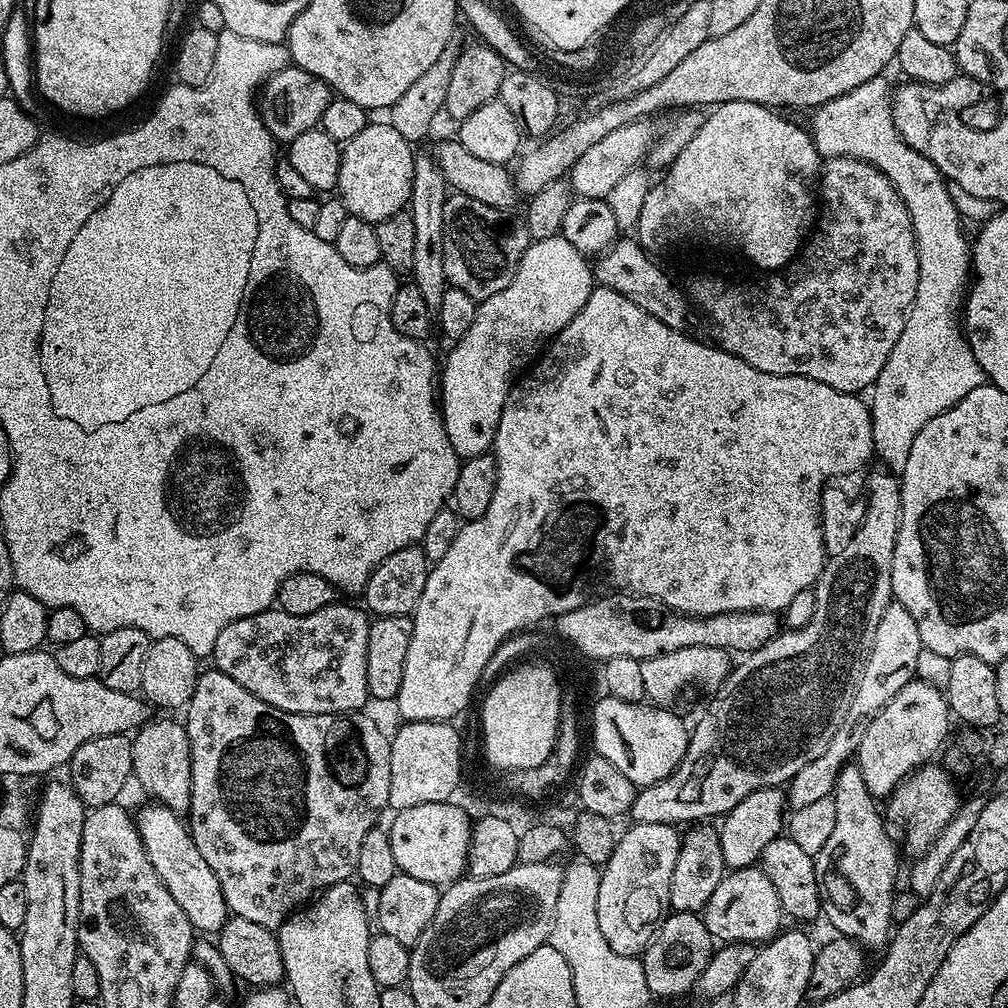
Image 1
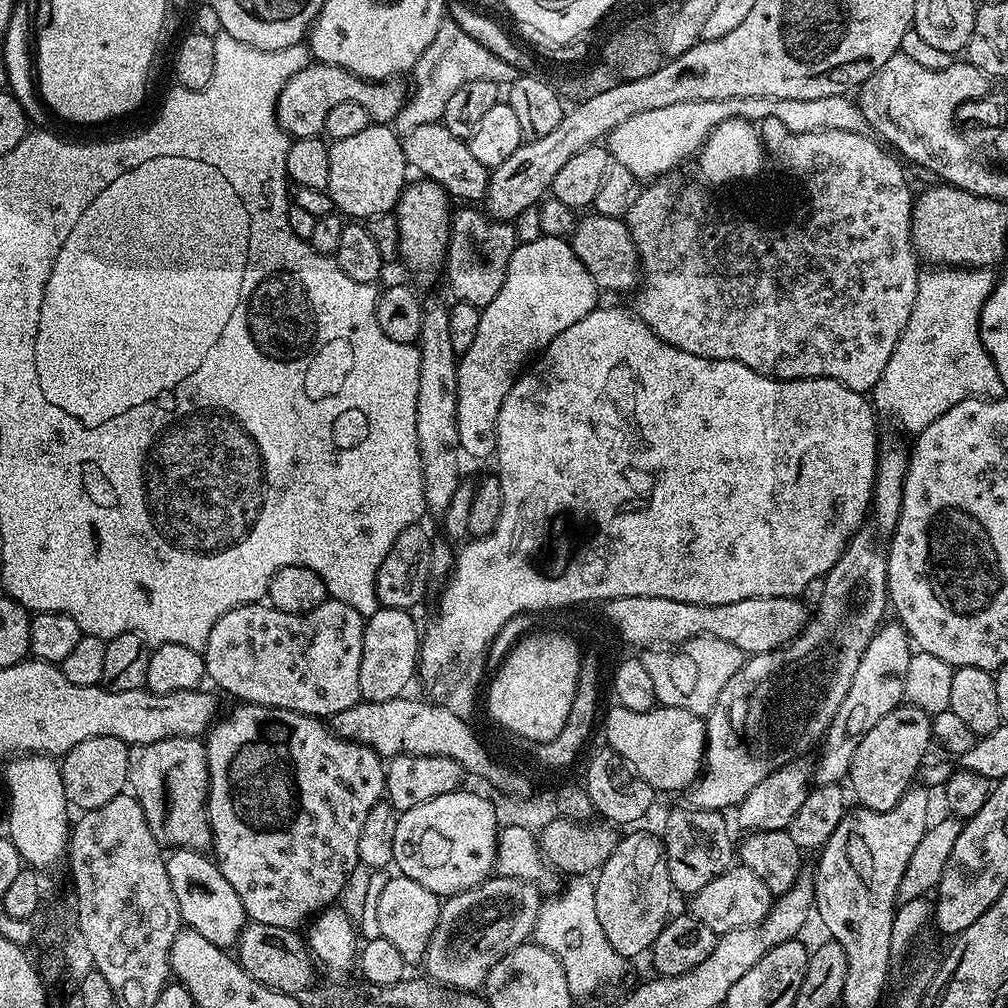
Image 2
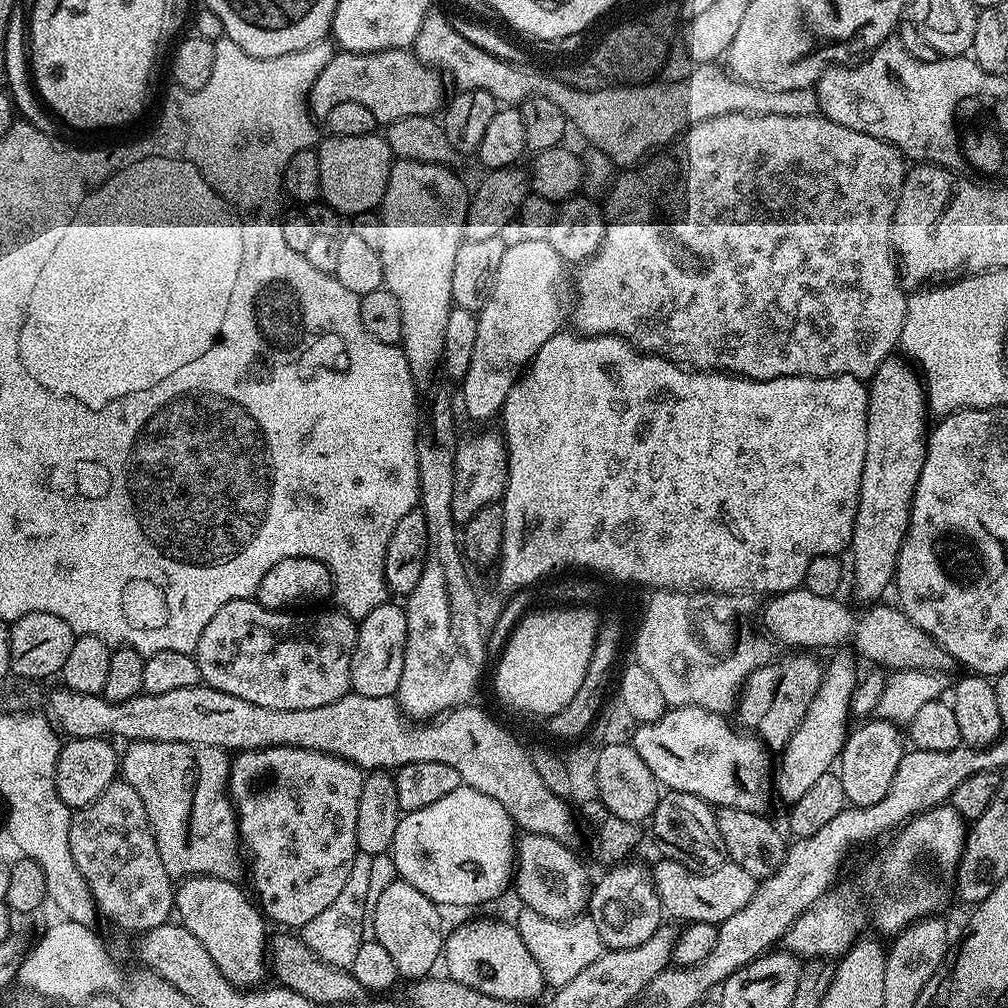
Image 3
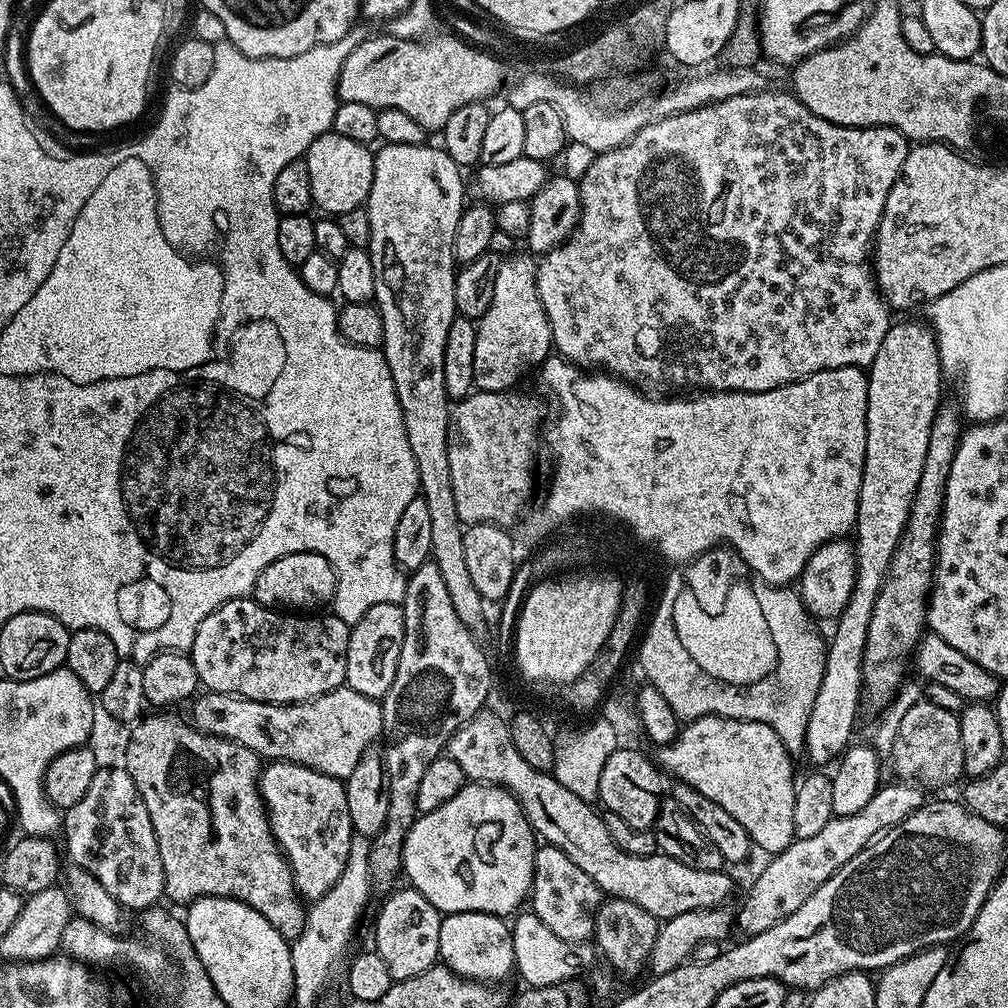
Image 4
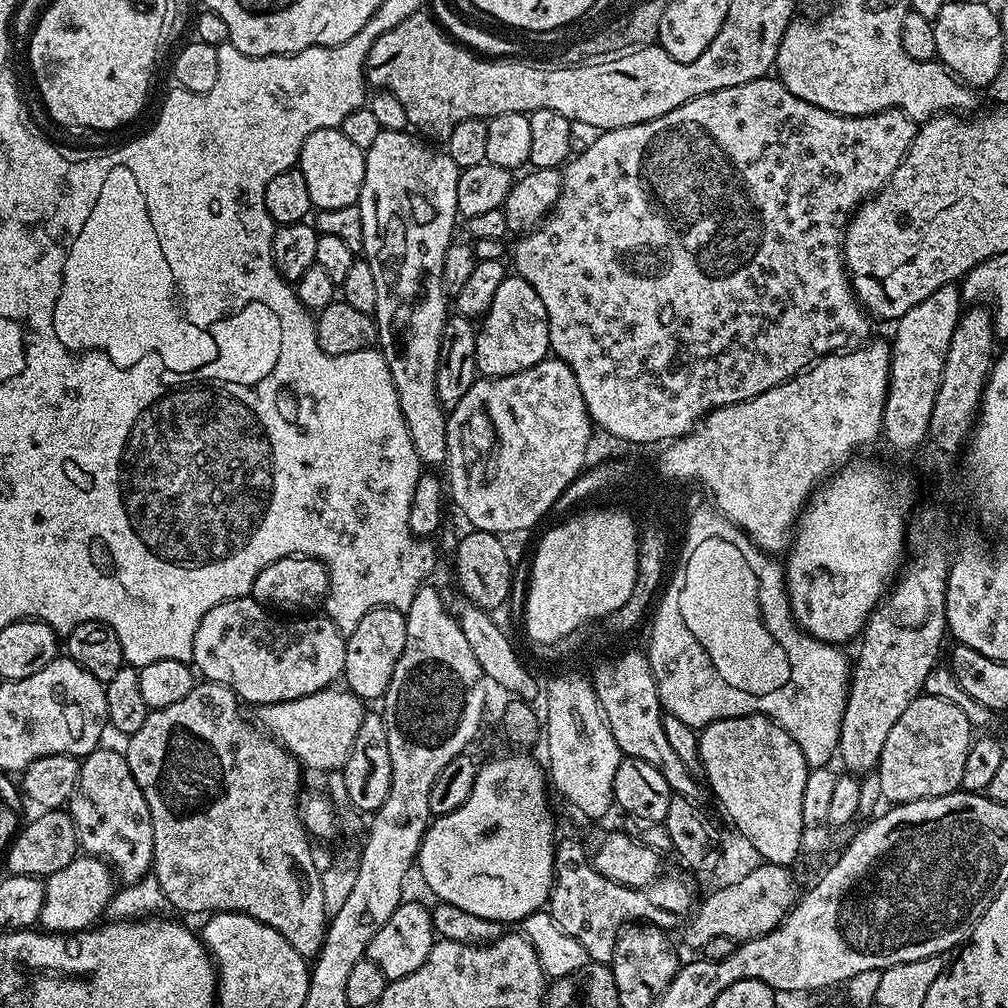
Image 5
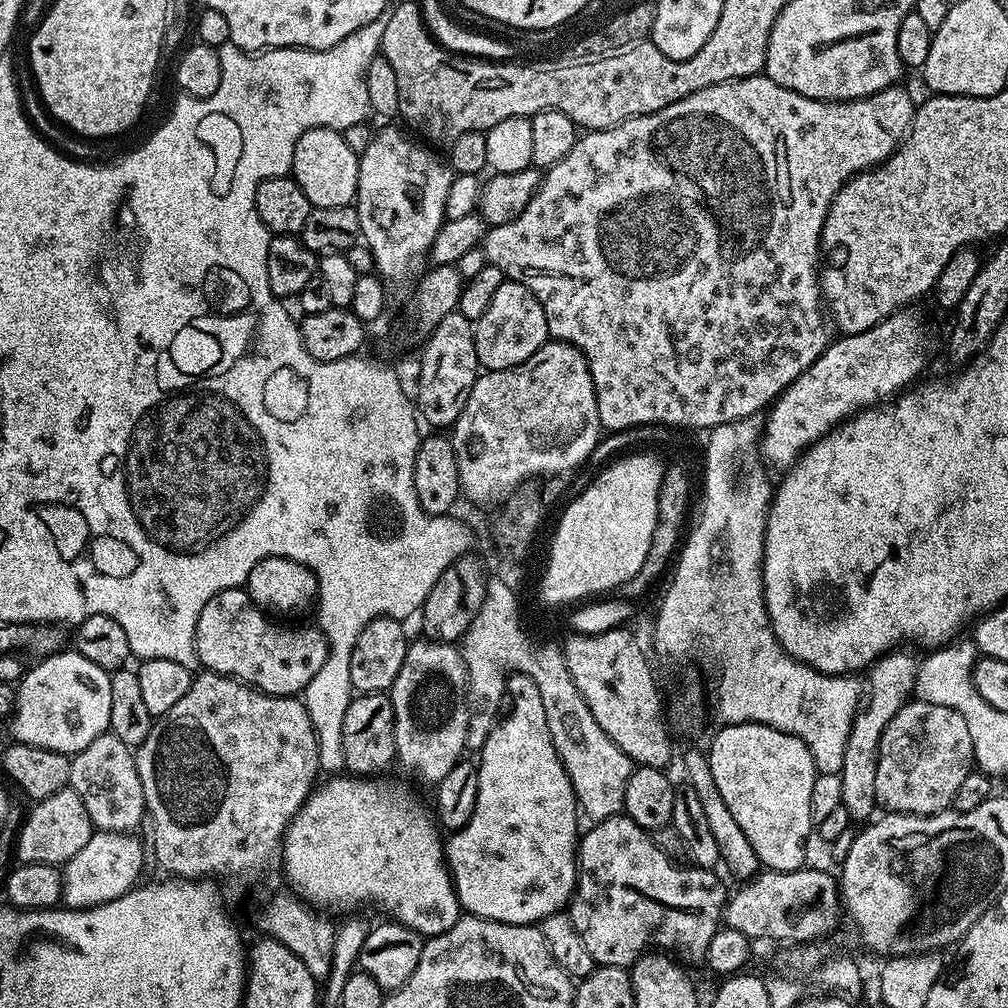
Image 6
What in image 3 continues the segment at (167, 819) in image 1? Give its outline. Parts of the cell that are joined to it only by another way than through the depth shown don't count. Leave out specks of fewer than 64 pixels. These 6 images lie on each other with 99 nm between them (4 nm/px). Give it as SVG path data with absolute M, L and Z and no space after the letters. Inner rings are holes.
M189 876L179 881L174 892L174 912L214 960L214 966L231 984L238 988L255 988L266 976L266 945L269 933L264 933L265 917L250 899L249 893L240 889L234 880L223 880L213 876Z

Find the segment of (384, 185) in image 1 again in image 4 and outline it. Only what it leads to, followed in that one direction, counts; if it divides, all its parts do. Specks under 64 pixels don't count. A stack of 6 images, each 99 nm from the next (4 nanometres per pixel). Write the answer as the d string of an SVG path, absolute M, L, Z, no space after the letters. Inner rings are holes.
M323 132L308 147L303 162L310 170L312 203L324 211L321 213L339 218L346 210L367 205L370 186L374 182L374 152L369 145L342 138L337 132Z

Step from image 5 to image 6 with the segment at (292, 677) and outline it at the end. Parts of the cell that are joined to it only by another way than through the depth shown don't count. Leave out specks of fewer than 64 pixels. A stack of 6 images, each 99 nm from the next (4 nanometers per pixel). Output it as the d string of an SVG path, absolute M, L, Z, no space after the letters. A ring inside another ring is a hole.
M243 587L222 590L202 606L196 627L196 658L207 671L243 680L271 696L303 693L314 674L325 671L328 639L316 628L283 628L248 597Z

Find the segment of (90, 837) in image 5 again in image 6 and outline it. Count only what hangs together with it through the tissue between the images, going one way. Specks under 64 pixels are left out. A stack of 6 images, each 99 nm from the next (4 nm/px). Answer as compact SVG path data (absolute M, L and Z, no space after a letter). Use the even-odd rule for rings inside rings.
M112 731L103 732L86 750L77 752L71 757L70 778L68 787L73 788L90 814L93 829L101 832L137 831L140 823L145 823L146 809L142 794L142 778L138 778L138 766L133 749L122 742Z

